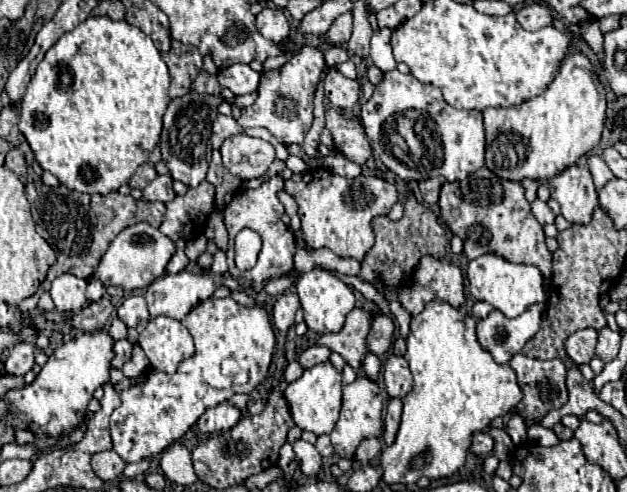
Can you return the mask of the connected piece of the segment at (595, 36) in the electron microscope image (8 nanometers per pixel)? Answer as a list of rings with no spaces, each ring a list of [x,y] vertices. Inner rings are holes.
[[[592,19],[592,21],[586,21],[580,25],[580,31],[582,31],[582,37],[584,41],[590,45],[590,49],[596,53],[596,55],[602,55],[604,49],[602,49],[602,31],[598,27],[598,21]]]

